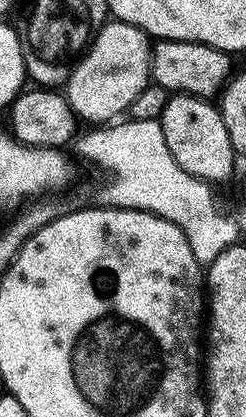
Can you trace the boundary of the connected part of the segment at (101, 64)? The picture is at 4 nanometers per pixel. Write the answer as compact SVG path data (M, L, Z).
M117 21L107 22L104 30L91 43L89 51L79 60L64 91L79 120L92 123L90 125L106 125L121 118L122 113L127 114L152 83L152 55L153 44L147 33L130 24Z

